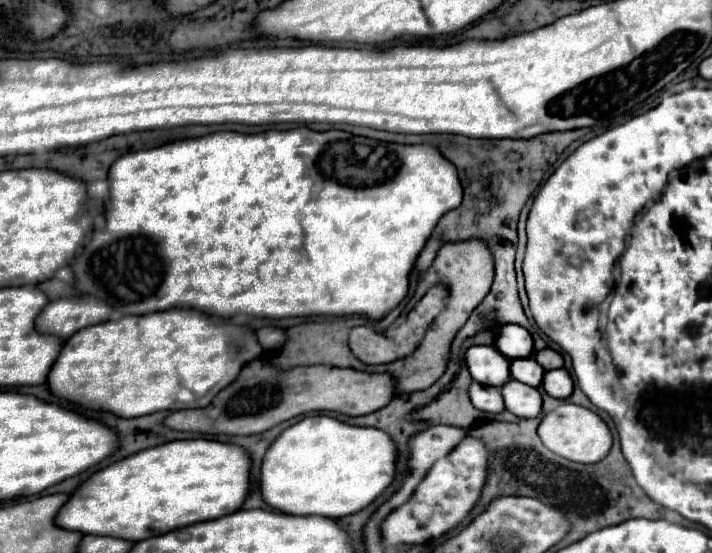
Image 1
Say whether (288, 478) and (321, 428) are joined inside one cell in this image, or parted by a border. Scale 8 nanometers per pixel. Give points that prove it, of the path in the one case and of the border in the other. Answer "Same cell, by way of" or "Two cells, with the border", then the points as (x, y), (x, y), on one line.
Same cell, by way of (307, 451)

